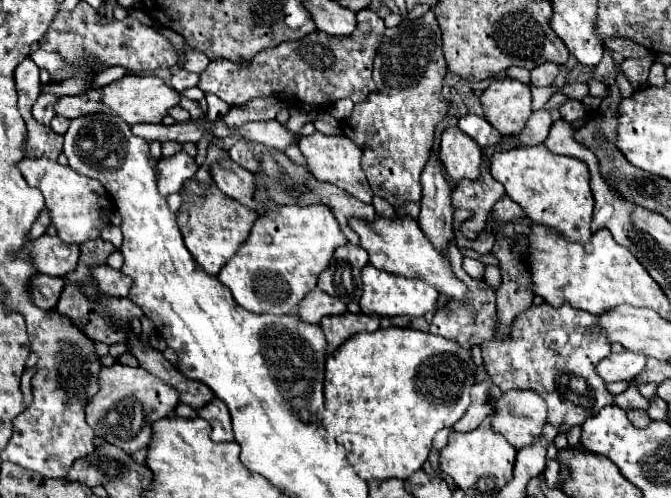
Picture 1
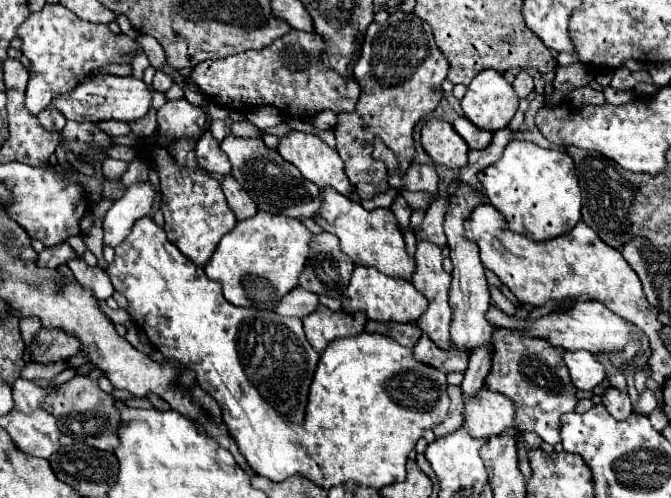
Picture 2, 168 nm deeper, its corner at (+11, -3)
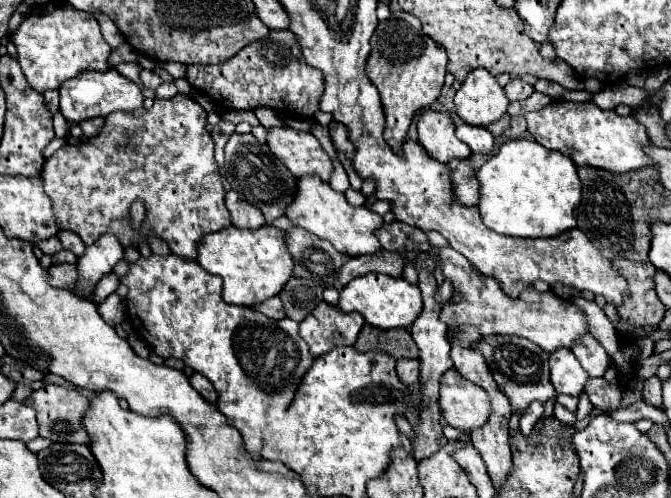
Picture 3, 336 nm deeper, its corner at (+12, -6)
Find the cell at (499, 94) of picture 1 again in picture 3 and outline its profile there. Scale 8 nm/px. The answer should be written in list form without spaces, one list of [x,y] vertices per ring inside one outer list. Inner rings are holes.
[[[472,70],[454,96],[456,114],[472,126],[488,126],[508,110],[508,98],[496,78],[484,70]]]

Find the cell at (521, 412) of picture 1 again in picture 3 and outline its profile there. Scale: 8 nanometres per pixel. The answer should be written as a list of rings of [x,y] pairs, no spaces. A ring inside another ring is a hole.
[[[450,368],[440,378],[440,410],[450,426],[470,432],[488,420],[490,398],[480,386]]]

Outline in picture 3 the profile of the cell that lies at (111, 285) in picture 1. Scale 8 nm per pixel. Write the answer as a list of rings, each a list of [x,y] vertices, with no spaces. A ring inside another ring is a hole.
[[[52,264],[48,268],[48,276],[50,276],[50,284],[56,288],[72,288],[78,274],[76,274],[76,266],[74,264]]]

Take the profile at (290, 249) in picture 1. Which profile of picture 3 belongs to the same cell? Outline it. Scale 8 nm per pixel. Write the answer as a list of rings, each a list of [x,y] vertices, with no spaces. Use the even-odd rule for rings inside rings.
[[[268,224],[254,232],[228,226],[220,232],[208,234],[198,244],[196,260],[204,270],[224,280],[222,298],[228,304],[238,304],[238,306],[252,306],[268,300],[270,296],[276,296],[282,290],[284,282],[288,282],[288,278],[292,276],[294,268],[292,256],[288,254],[284,242],[284,232]]]

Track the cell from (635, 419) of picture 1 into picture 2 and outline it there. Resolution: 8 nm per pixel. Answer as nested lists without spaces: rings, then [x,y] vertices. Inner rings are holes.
[[[607,387],[603,391],[603,405],[619,421],[625,421],[633,413],[633,405],[629,401],[629,395],[619,389],[613,389],[613,387]]]

